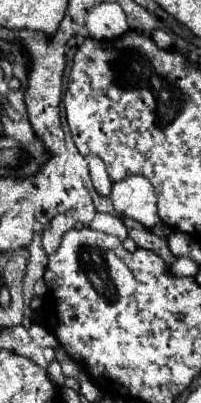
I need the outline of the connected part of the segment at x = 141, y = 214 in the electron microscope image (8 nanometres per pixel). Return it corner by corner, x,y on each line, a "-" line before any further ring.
127,176
121,182
115,182
111,202
115,212
123,218
133,218
145,226
161,224
155,190
145,176
141,176
141,182
137,182
135,176

